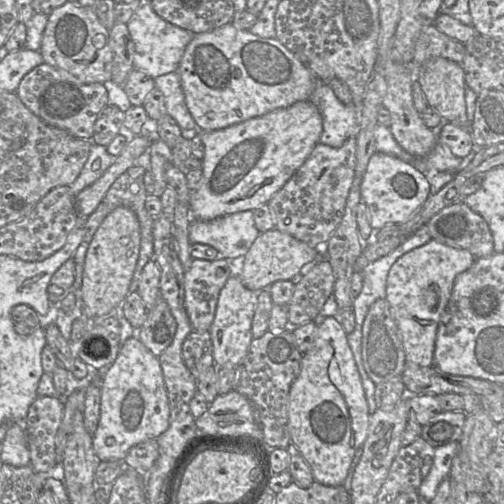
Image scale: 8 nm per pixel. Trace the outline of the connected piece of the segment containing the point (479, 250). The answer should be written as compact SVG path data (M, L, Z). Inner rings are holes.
M466 204L445 207L425 225L431 239L469 251L476 259L494 254L494 244L485 220Z

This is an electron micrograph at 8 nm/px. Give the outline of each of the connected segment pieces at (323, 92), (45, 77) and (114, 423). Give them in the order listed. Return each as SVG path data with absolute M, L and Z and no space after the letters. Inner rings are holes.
M323 81L317 84L310 100L318 107L323 126L319 142L341 147L352 135L358 135L358 112L353 105L343 104Z
M42 63L21 80L16 95L23 104L46 125L66 131L83 140L92 140L94 124L108 104L108 92L103 83L82 83L66 70Z
M130 337L121 346L115 361L101 373L101 405L93 448L101 461L124 460L129 450L144 441L156 439L169 427L170 405L159 358L138 338Z

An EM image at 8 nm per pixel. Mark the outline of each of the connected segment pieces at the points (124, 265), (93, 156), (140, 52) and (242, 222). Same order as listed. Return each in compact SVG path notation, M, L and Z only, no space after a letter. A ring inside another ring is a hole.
M117 207L95 232L85 256L81 294L83 315L99 317L119 306L129 293L140 253L140 223L136 214L127 207Z
M92 143L83 169L74 183L70 185L73 195L76 196L83 189L97 181L112 164L115 157L108 153L105 146Z
M142 1L126 25L135 45L134 69L144 72L153 79L178 70L184 51L194 36L193 33L161 18L147 1Z
M251 210L227 214L212 220L192 218L189 225L191 244L201 243L214 247L220 257L237 265L259 236Z

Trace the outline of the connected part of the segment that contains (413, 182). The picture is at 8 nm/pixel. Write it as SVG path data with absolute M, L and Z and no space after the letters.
M375 152L360 184L361 202L368 211L369 223L377 231L388 225L406 222L430 196L428 176L394 156Z

